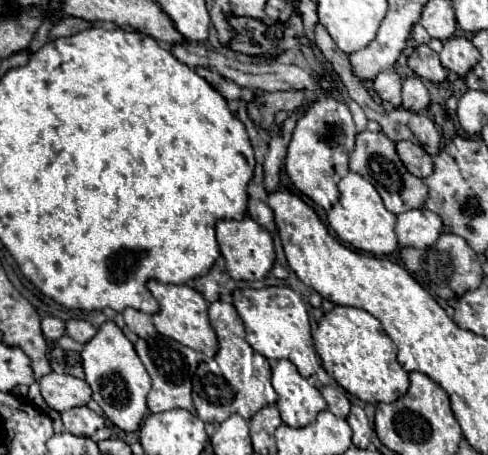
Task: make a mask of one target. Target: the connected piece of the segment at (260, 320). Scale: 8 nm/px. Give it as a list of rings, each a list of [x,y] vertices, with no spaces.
[[[264,287],[264,289],[236,289],[234,307],[244,321],[246,341],[254,351],[262,353],[266,359],[290,359],[302,377],[312,377],[320,367],[320,359],[314,351],[314,341],[310,335],[308,311],[300,295],[290,287]]]

